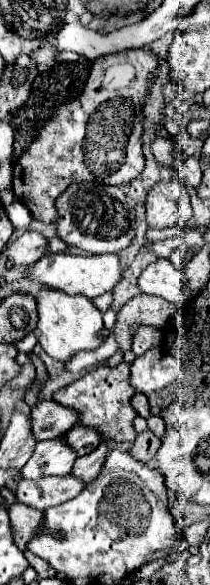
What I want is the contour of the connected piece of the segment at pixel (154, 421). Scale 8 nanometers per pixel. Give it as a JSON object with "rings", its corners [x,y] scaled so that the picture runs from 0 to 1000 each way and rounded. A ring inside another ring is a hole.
{"rings":[[[714,709],[714,713],[705,713],[705,733],[714,733],[724,740],[743,740],[752,747],[781,747],[781,740],[790,740],[790,723],[781,723],[781,716],[771,716],[762,709]]]}

